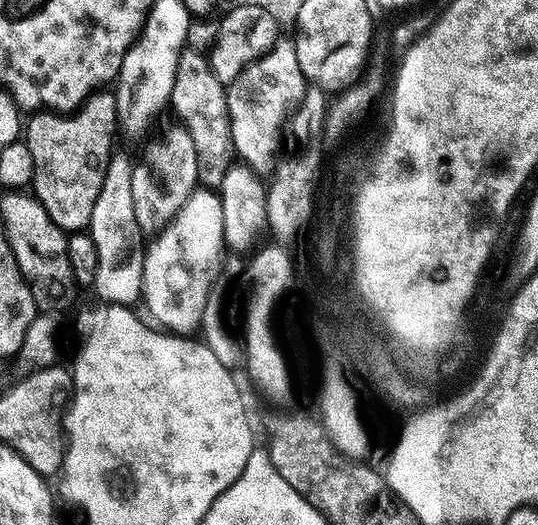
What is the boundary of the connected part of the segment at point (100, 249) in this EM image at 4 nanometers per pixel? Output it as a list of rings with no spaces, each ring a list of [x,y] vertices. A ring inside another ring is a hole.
[[[120,150],[113,153],[88,227],[96,254],[95,282],[92,285],[92,290],[97,294],[95,297],[103,303],[124,307],[131,307],[141,299],[142,266],[146,251],[142,242],[142,227],[136,220],[132,202],[133,168],[133,158]]]

